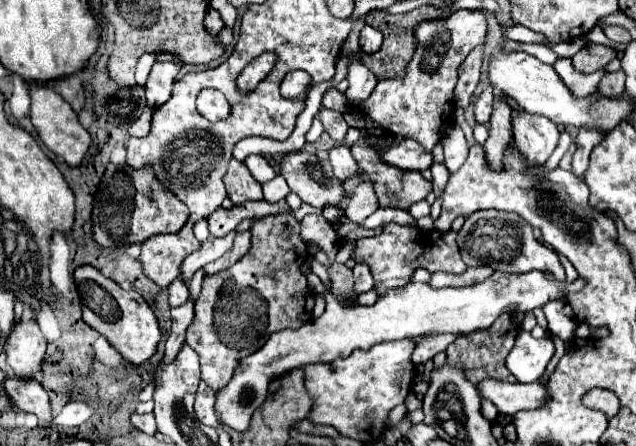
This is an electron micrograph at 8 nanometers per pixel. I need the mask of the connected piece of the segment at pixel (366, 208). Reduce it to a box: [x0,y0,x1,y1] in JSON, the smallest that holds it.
[346,182,380,222]

